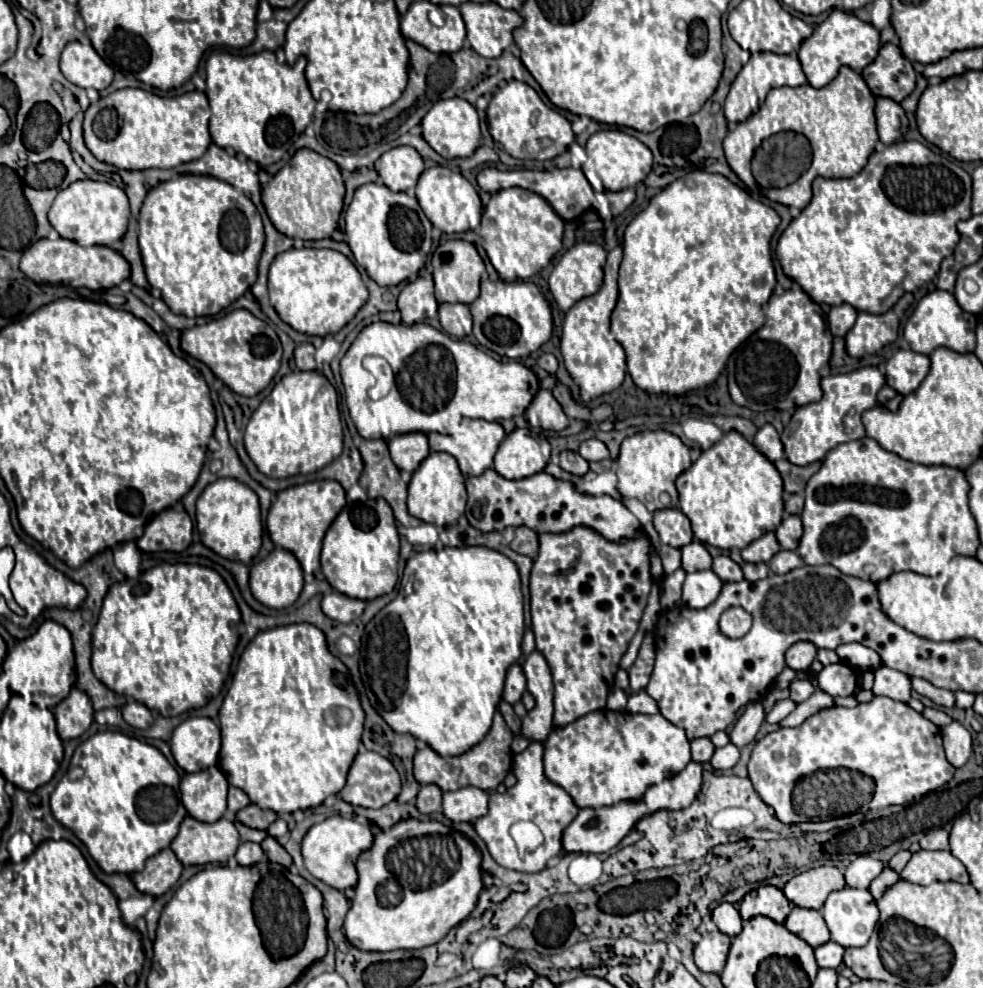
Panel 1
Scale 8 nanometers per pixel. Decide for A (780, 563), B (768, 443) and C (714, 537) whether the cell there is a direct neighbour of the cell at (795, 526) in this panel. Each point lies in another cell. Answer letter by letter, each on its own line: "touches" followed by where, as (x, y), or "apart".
A: touches (788, 549)
B: apart
C: touches (780, 523)

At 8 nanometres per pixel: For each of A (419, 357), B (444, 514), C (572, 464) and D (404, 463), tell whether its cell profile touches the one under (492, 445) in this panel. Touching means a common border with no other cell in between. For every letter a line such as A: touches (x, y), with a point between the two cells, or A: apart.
A: touches (460, 425)
B: touches (453, 457)
C: apart
D: touches (428, 443)

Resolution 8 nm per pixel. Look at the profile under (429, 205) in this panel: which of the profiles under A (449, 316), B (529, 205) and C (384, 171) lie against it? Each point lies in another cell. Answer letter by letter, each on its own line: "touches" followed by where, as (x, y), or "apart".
A: apart
B: touches (480, 217)
C: touches (417, 180)

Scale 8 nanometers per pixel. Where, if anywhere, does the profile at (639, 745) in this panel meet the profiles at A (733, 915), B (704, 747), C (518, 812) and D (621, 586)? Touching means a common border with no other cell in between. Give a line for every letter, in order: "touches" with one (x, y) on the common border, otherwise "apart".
A: apart
B: touches (690, 750)
C: touches (556, 783)
D: touches (577, 718)

